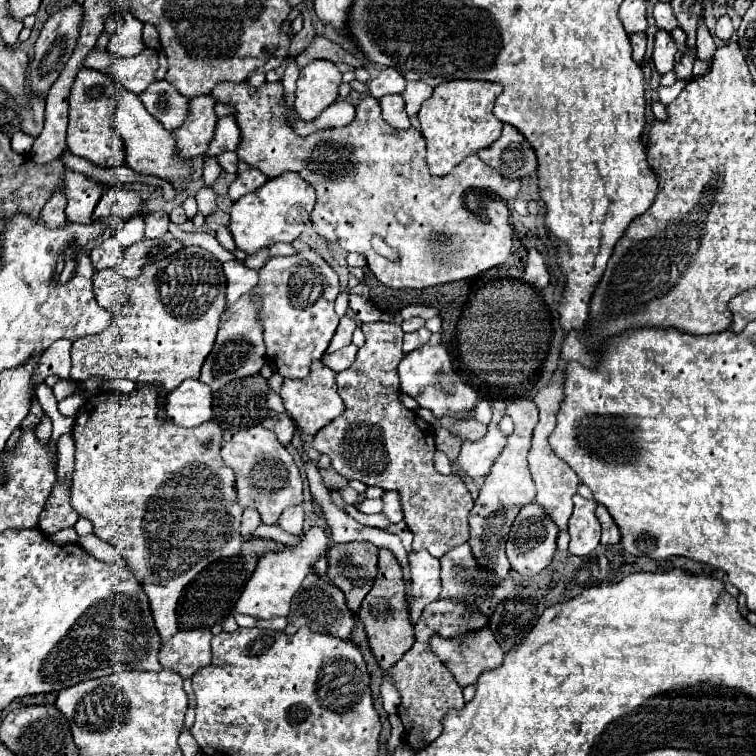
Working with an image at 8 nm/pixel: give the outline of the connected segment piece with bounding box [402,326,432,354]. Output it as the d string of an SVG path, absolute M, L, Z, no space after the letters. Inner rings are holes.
M422 326L420 330L412 332L412 334L404 334L404 346L402 346L404 354L408 354L408 352L412 352L412 350L420 348L420 346L424 346L424 344L428 342L430 334L432 334L432 332L430 332L430 330L426 330L424 326Z

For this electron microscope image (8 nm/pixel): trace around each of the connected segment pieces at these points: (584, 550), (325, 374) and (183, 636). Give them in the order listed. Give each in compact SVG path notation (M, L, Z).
M580 494L574 496L574 512L568 522L570 554L588 556L600 544L600 522L594 510L596 510L594 500L586 500Z
M314 360L310 376L302 380L286 378L280 388L280 396L284 400L286 412L298 424L302 434L316 434L320 428L324 428L328 422L332 422L336 416L344 412L344 402L336 392L336 372L330 370L322 360Z
M208 628L178 630L162 648L160 664L164 670L174 670L182 678L192 678L196 670L212 662L210 652L212 634Z

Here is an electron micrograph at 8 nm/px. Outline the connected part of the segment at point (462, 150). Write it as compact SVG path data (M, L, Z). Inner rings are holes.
M454 80L434 88L434 94L422 104L418 116L422 122L422 136L426 138L426 160L434 176L446 176L466 156L490 146L502 132L502 122L492 114L492 106L502 92L498 82L486 80Z

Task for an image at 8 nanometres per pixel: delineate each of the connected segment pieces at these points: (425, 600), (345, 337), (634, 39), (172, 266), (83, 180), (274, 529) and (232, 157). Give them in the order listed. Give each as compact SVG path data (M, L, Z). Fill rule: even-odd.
M430 552L410 554L410 582L412 582L412 604L410 618L416 624L422 610L440 598L440 560L430 556Z
M342 316L340 324L336 328L336 334L334 334L334 338L332 338L332 342L330 342L328 350L326 350L326 354L332 354L332 352L340 350L342 346L348 346L352 342L354 328L356 328L356 322L350 316Z
M636 32L636 34L630 34L630 42L632 42L632 58L640 64L642 58L644 58L644 52L646 52L646 34L644 32Z
M186 246L180 252L146 264L136 278L102 270L102 284L92 284L100 306L112 314L112 324L100 334L72 342L72 380L128 378L136 384L158 384L172 392L186 378L198 378L210 354L218 318L226 308L226 278L222 262L208 250Z
M64 170L64 184L66 184L66 218L76 224L90 224L94 206L98 204L102 190L100 184L84 174Z
M261 524L252 534L255 538L268 538L280 542L284 545L297 545L301 541L300 535L292 535L283 531L277 525Z
M224 152L222 156L218 156L218 162L220 162L220 166L226 172L236 174L236 168L238 168L238 156L236 156L236 152Z

